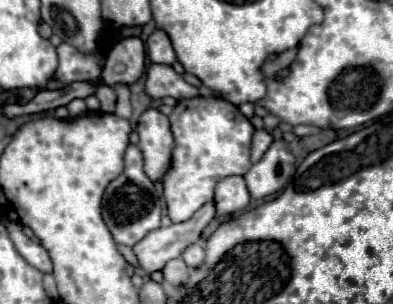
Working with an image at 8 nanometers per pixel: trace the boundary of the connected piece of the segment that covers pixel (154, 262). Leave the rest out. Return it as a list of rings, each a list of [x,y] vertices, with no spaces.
[[[207,202],[199,208],[199,212],[181,224],[171,224],[167,228],[157,228],[149,232],[141,242],[133,246],[133,252],[139,258],[141,268],[151,274],[155,270],[163,270],[163,266],[169,260],[175,260],[189,248],[189,244],[195,244],[203,232],[203,228],[213,220],[215,216],[215,204]]]

